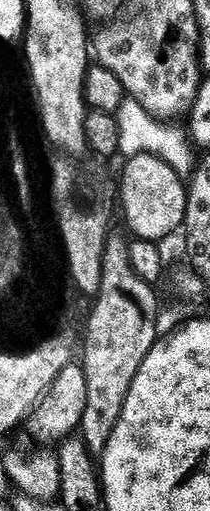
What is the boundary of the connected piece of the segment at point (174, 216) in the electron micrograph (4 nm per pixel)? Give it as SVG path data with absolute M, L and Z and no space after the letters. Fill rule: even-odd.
M141 154L139 157L129 158L125 162L126 170L122 173L122 189L120 185L120 209L126 212L126 225L134 232L133 236L140 241L162 243L165 237L181 230L186 224L186 194L187 182L168 163L161 161L151 154Z

